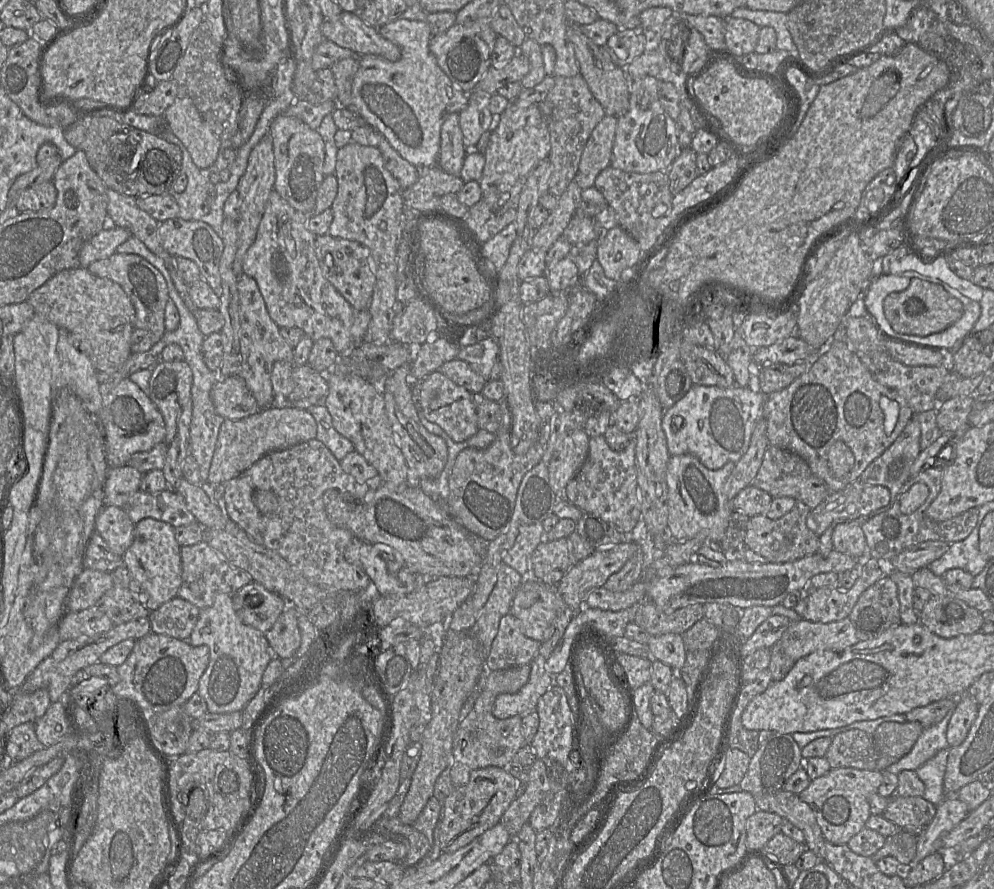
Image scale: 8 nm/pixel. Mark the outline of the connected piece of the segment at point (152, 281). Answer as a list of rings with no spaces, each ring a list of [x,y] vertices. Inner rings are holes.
[[[117,252],[106,259],[91,263],[87,269],[95,276],[117,283],[124,290],[135,310],[135,329],[146,330],[159,337],[159,340],[163,337],[166,332],[165,306],[170,298],[166,281],[158,269],[139,255]]]

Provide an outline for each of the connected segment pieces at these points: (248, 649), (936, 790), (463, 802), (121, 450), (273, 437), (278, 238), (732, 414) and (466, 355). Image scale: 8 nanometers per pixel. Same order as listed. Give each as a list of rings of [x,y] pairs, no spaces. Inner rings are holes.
[[[220,593],[212,606],[200,609],[198,621],[188,641],[195,647],[209,647],[209,665],[198,687],[208,712],[222,714],[242,711],[261,687],[262,675],[271,660],[273,651],[265,634],[244,624],[233,607],[232,595]]]
[[[949,749],[940,750],[916,770],[917,775],[925,785],[923,797],[936,806],[948,796],[944,789],[948,755]]]
[[[489,766],[473,770],[468,783],[455,788],[442,804],[439,834],[442,853],[454,853],[500,823],[515,798],[516,780],[506,769]]]
[[[130,378],[118,383],[103,382],[99,386],[102,396],[100,420],[104,428],[106,459],[109,467],[121,467],[135,453],[148,452],[164,441],[166,427],[164,419],[151,401]]]
[[[269,407],[240,420],[224,419],[220,426],[206,483],[224,484],[249,469],[265,454],[315,439],[316,436],[317,425],[313,416],[308,410],[295,407]]]
[[[273,189],[266,203],[255,241],[245,254],[242,265],[243,273],[256,281],[269,316],[279,328],[300,328],[314,341],[328,338],[332,341],[339,357],[348,355],[356,347],[351,336],[355,310],[322,275],[315,252],[316,235],[306,228],[306,221],[309,217],[311,216],[294,209]]]
[[[692,385],[686,395],[664,411],[662,429],[666,436],[670,456],[692,454],[710,470],[718,470],[727,462],[738,462],[746,453],[756,422],[762,417],[765,395],[755,386],[720,388]]]
[[[489,336],[475,344],[462,346],[457,358],[467,362],[486,381],[500,379],[502,367],[499,345]]]

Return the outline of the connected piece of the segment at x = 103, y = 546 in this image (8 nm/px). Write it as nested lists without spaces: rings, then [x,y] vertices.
[[[94,533],[86,546],[83,568],[111,573],[122,565],[123,556],[113,553],[105,540]]]

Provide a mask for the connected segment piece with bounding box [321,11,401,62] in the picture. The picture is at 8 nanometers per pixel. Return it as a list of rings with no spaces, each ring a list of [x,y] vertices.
[[[343,11],[335,20],[324,20],[321,32],[325,39],[359,55],[377,55],[391,62],[401,58],[401,49],[367,25],[359,13]]]

